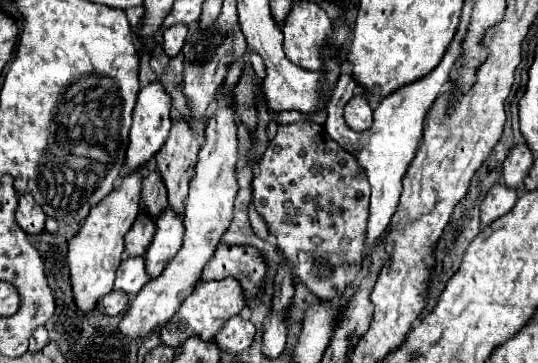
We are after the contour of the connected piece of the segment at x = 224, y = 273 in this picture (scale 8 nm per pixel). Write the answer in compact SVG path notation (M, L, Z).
M219 244L213 258L205 266L201 280L221 280L233 276L241 282L249 296L263 294L267 262L259 256L257 248L251 246L229 246Z

